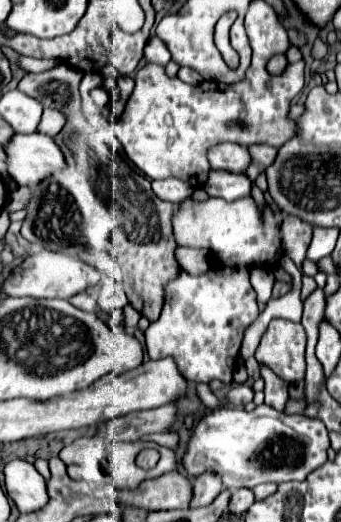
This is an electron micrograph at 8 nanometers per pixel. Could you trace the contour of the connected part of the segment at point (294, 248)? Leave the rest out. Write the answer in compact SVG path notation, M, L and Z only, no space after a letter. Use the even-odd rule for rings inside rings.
M285 215L283 225L281 225L283 245L287 247L287 255L295 261L297 267L301 267L301 263L305 259L305 251L309 247L311 233L313 233L313 225L305 225L305 221Z

